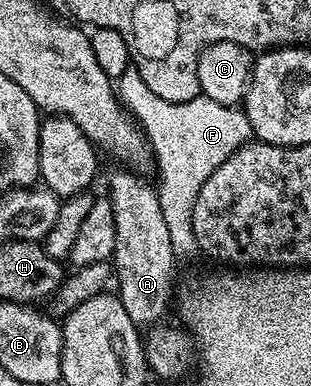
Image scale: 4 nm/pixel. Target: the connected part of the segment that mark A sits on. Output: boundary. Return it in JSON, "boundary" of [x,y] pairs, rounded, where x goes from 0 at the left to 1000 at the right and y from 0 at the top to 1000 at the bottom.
{"boundary":[[[376,435],[350,461],[350,536],[363,541],[370,570],[370,642],[357,671],[370,702],[370,759],[389,775],[395,798],[408,798],[408,819],[444,850],[489,850],[521,832],[518,824],[543,803],[543,780],[556,772],[556,645],[550,611],[537,611],[537,580],[524,573],[524,539],[511,539],[505,495],[489,479],[476,482],[450,448],[415,435]]]}

